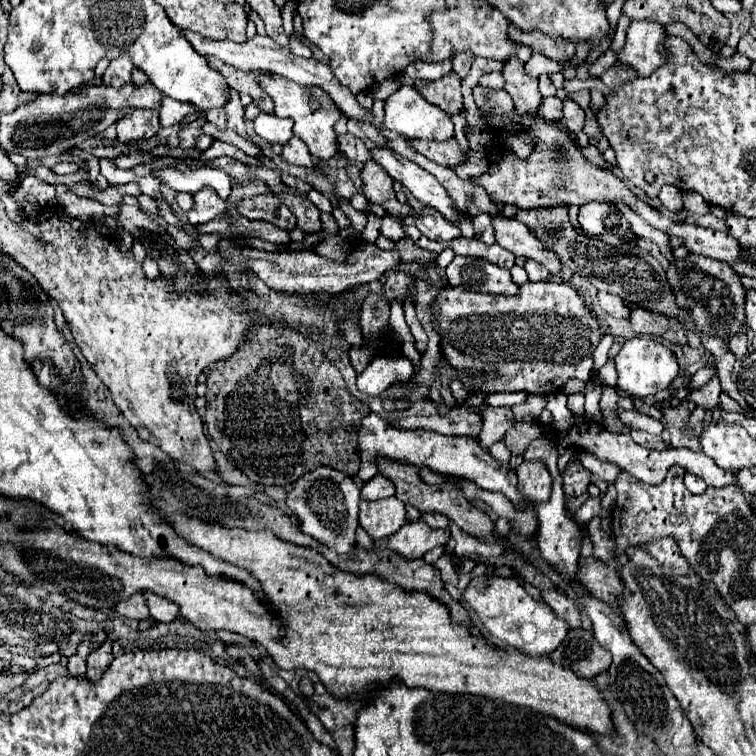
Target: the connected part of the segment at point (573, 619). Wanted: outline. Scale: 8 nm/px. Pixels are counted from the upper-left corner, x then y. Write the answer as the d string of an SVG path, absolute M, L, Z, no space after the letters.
M549 590L549 592L543 592L543 602L561 618L569 624L569 628L581 628L581 614L579 614L579 608L577 604L565 596L563 592L559 590Z

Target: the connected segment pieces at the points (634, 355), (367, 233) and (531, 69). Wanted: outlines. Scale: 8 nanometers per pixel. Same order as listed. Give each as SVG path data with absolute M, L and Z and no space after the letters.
M635 336L631 340L625 340L619 354L615 356L615 366L619 372L617 386L633 396L649 396L649 394L669 388L681 370L677 356L665 344L647 336Z
M367 214L367 218L369 218L369 222L367 222L365 230L363 230L363 238L365 238L367 242L375 242L375 240L377 240L377 236L379 236L381 220L379 220L375 214Z
M533 54L529 58L529 62L525 64L525 72L533 78L539 78L541 74L553 74L559 70L561 70L561 66L557 62L553 62L551 58L545 58L543 54Z

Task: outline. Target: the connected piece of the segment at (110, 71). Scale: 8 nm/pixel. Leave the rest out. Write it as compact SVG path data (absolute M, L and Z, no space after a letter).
M121 54L119 58L113 58L103 74L103 84L109 84L113 88L121 88L121 84L127 84L131 80L133 62L127 54Z

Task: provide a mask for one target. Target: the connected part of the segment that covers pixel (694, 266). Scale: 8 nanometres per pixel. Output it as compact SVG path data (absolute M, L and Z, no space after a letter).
M689 254L687 258L677 258L671 262L667 270L667 282L677 300L679 308L689 310L695 326L709 336L719 336L723 340L731 340L743 332L745 324L745 288L741 286L737 274L729 264L721 264L719 260Z

